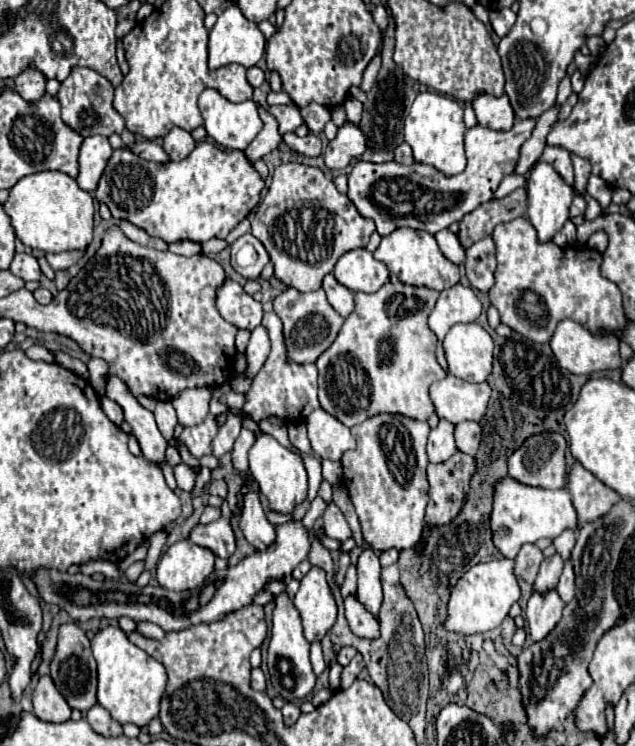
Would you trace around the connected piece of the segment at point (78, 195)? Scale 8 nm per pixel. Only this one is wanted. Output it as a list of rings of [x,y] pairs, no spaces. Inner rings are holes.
[[[46,170],[24,176],[10,188],[10,196],[4,202],[4,208],[12,218],[16,238],[28,248],[38,248],[42,252],[66,252],[86,250],[92,242],[94,200],[76,184],[74,178],[64,172]]]

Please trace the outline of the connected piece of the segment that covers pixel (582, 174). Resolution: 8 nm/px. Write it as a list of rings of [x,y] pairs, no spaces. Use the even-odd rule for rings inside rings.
[[[572,154],[572,164],[574,164],[574,176],[576,176],[576,182],[574,182],[574,188],[578,194],[584,194],[586,192],[586,184],[588,184],[588,176],[590,176],[590,162],[586,158],[580,158],[580,156],[574,156]]]

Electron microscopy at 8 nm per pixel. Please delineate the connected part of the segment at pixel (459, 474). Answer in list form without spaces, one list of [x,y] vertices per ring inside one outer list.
[[[456,452],[444,464],[428,464],[430,502],[426,508],[428,526],[448,524],[462,508],[468,482],[476,470],[472,456]]]

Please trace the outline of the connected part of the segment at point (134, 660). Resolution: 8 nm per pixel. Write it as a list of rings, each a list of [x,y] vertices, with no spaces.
[[[106,626],[94,634],[92,654],[98,662],[98,702],[114,720],[142,728],[158,716],[160,698],[166,688],[166,670],[160,662],[134,646],[118,626]]]

